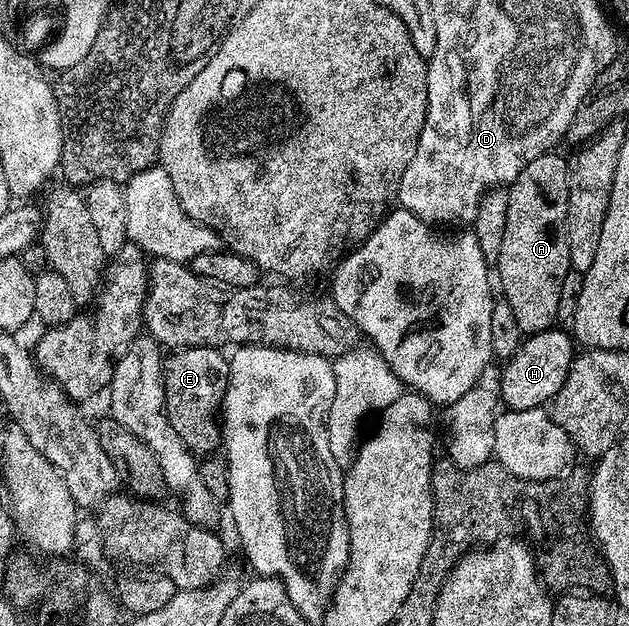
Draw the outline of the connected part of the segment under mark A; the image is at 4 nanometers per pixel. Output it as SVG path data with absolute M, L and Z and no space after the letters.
M549 151L538 155L538 159L530 159L526 167L514 179L508 189L509 207L506 208L506 229L501 250L494 264L494 273L500 276L498 289L503 300L510 303L514 310L514 319L518 319L521 334L540 333L543 329L551 329L557 324L558 299L562 283L568 272L573 270L570 263L570 243L568 242L568 178L569 158L559 157L559 152Z

